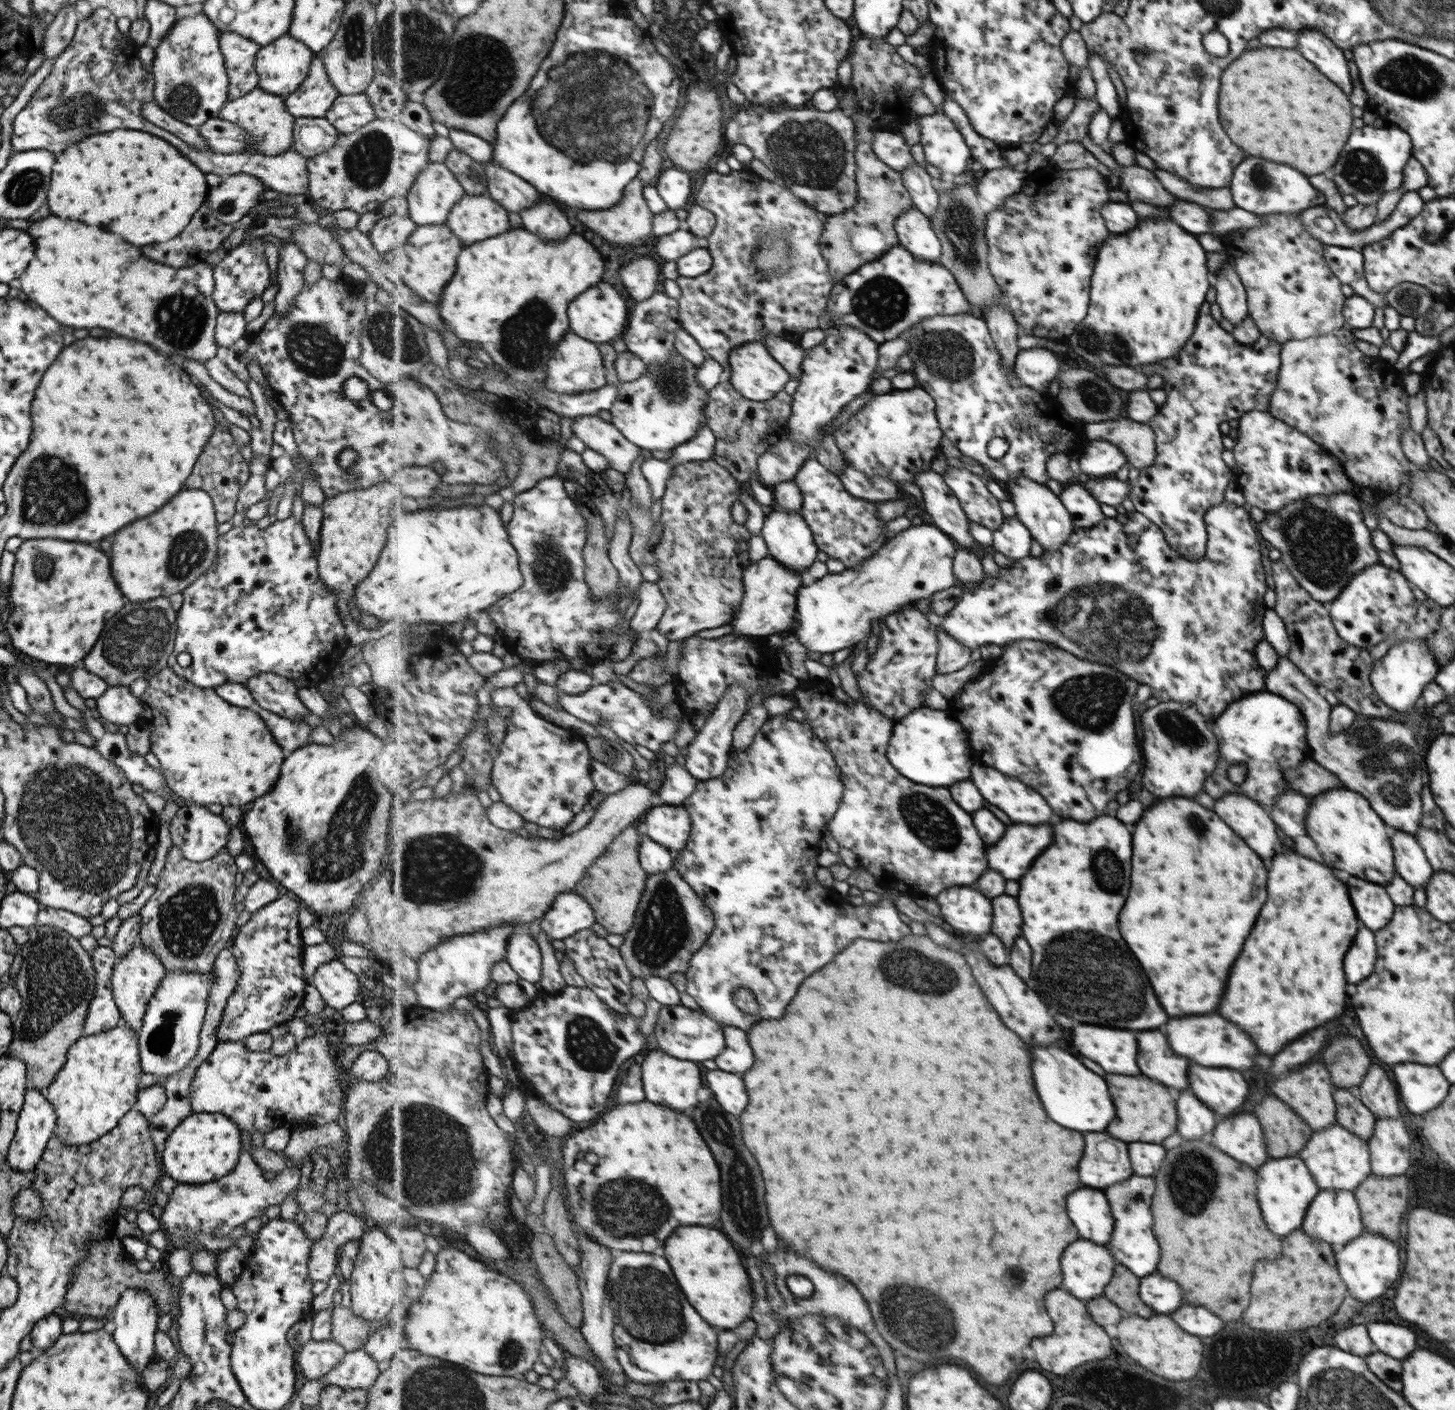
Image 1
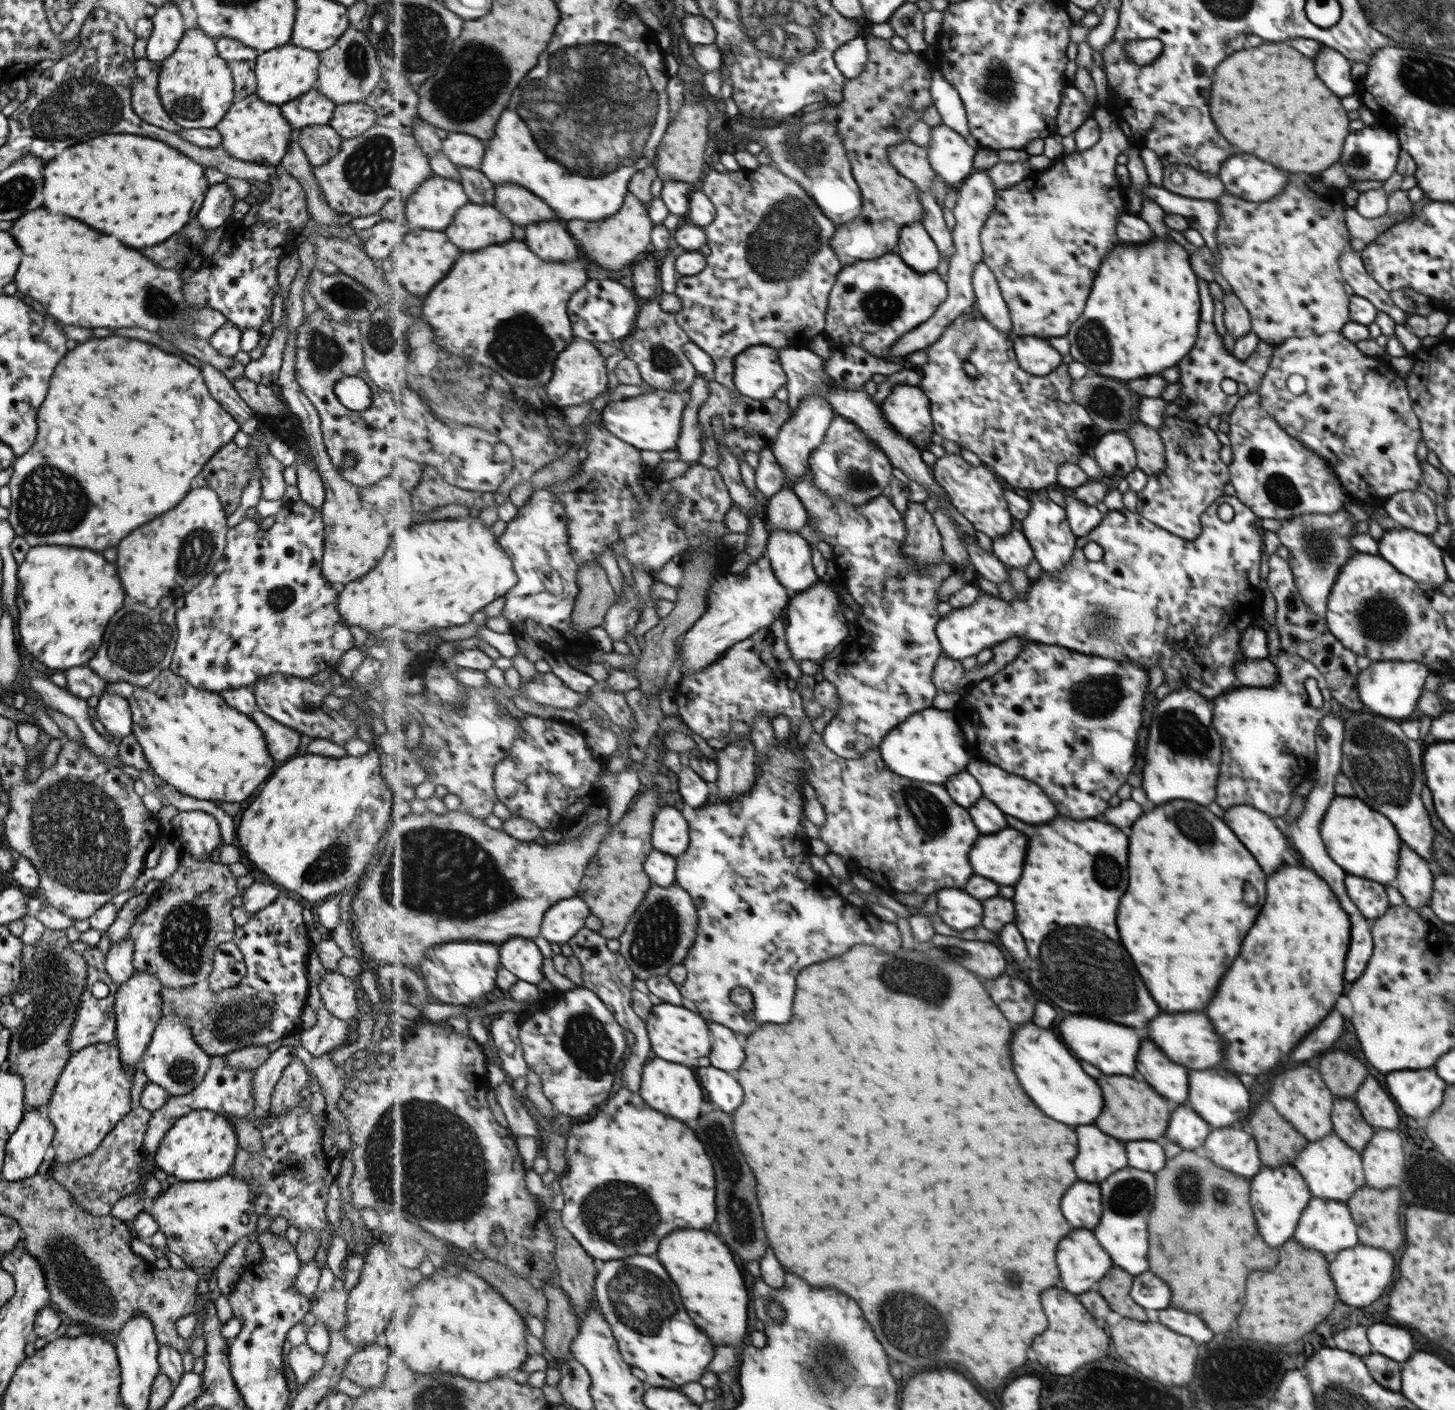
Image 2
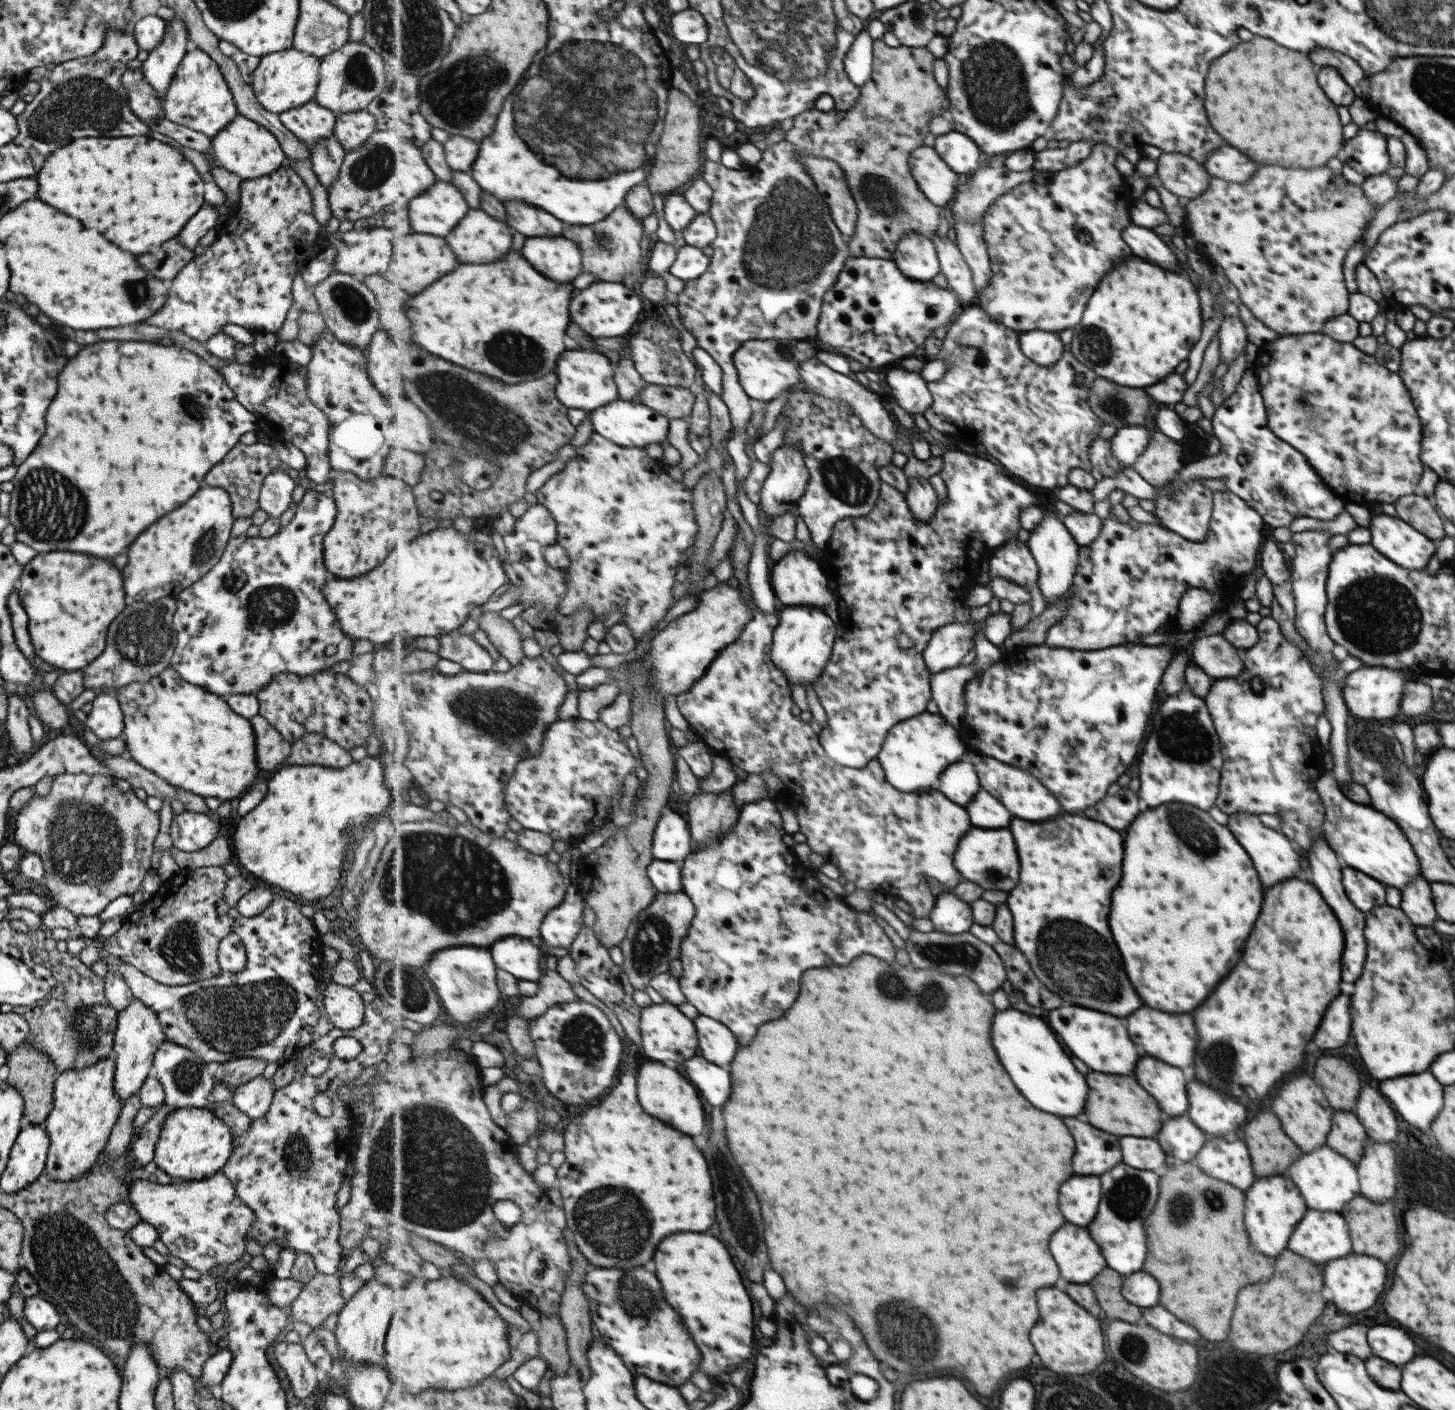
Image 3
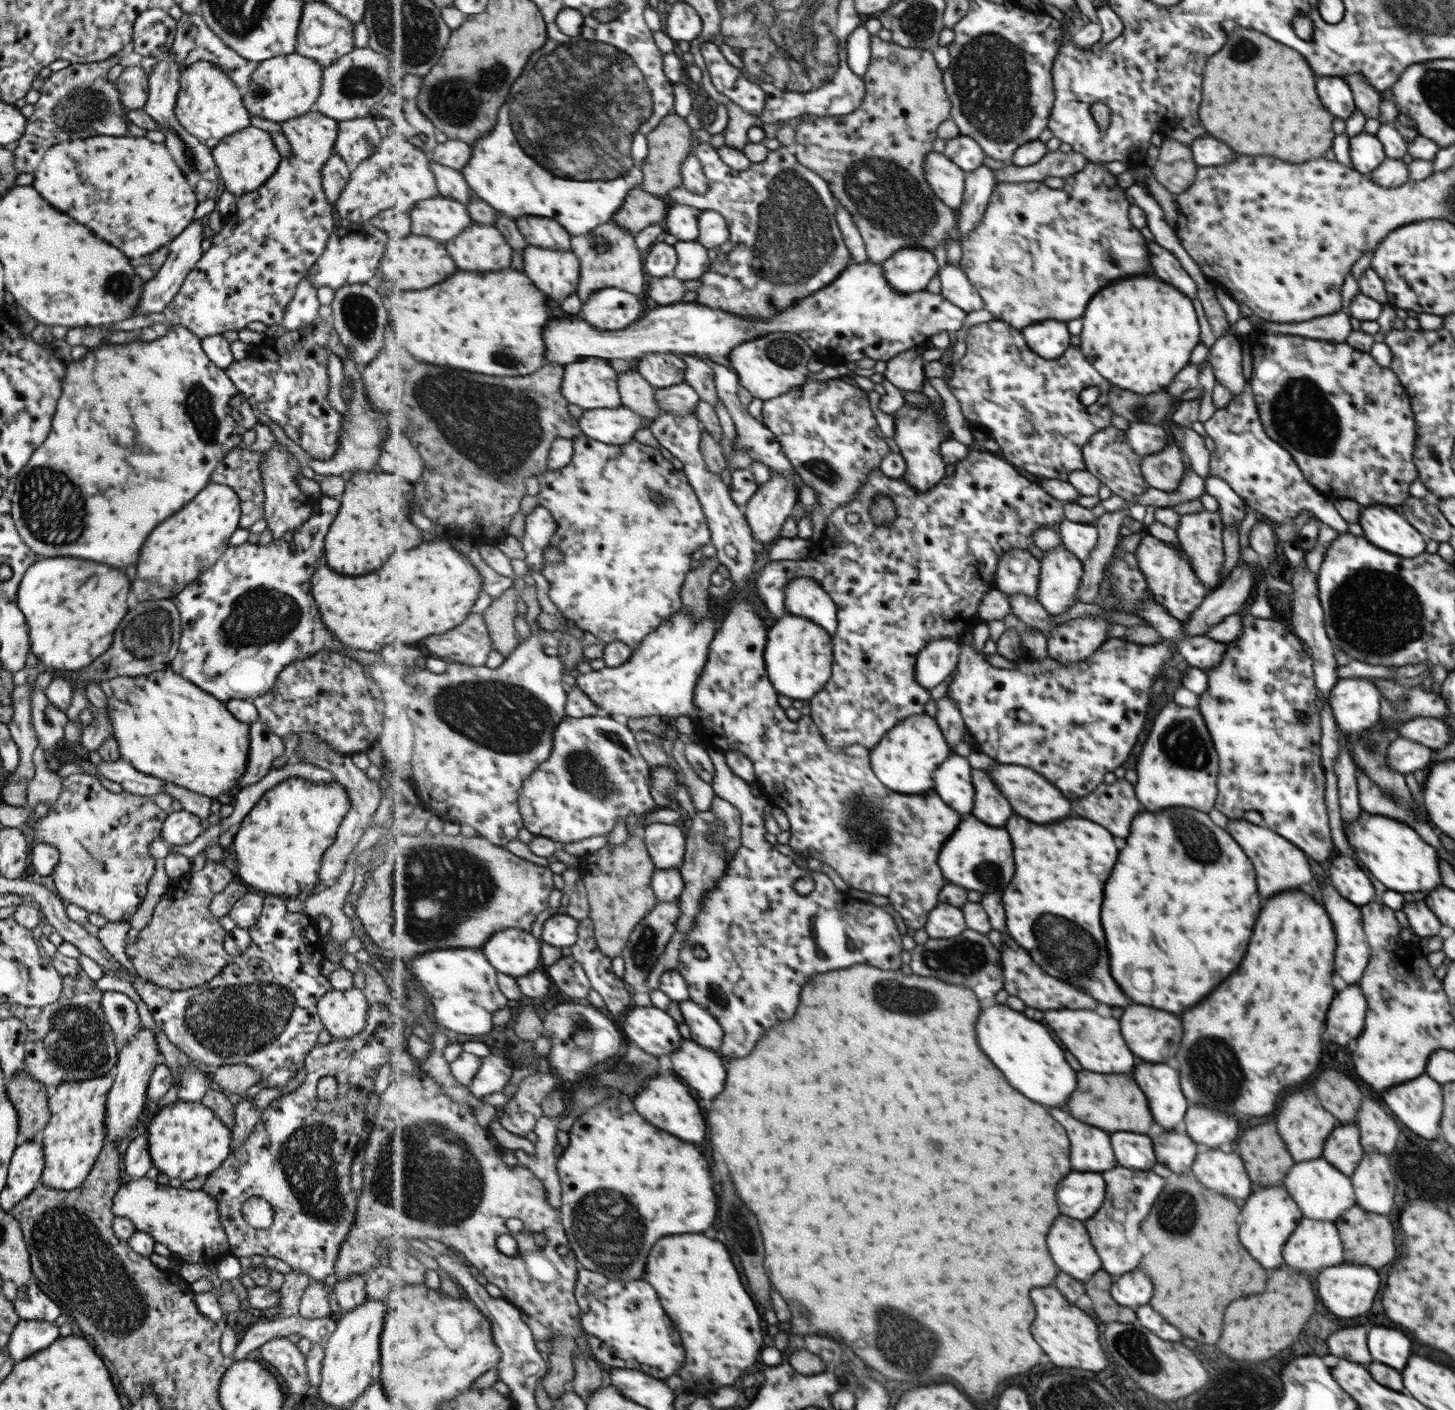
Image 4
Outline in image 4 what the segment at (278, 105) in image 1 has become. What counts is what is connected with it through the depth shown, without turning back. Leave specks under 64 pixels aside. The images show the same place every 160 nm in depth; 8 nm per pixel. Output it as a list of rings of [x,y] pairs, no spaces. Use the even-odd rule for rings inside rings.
[[[251,125],[221,138],[210,148],[210,153],[218,168],[221,190],[237,198],[261,186],[276,171],[281,159],[270,134]]]

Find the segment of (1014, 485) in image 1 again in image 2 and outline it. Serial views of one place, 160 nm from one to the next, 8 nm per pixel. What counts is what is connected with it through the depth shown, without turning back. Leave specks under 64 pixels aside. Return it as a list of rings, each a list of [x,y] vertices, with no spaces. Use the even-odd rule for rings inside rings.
[[[1034,493],[1028,497],[1031,501],[1031,510],[1021,521],[1022,530],[1034,548],[1036,560],[1039,562],[1042,570],[1045,570],[1045,573],[1054,575],[1061,572],[1071,560],[1078,538],[1072,533],[1071,527],[1068,525],[1067,512],[1064,510],[1064,507],[1059,506],[1047,495],[1043,496],[1043,494]]]

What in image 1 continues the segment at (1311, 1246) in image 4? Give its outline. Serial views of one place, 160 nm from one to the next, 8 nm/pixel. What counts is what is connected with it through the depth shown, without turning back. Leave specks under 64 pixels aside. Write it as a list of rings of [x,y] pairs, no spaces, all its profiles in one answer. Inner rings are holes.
[[[1321,1188],[1306,1208],[1300,1228],[1305,1234],[1320,1238],[1323,1242],[1328,1242],[1331,1246],[1339,1246],[1339,1248],[1365,1231],[1353,1191]]]

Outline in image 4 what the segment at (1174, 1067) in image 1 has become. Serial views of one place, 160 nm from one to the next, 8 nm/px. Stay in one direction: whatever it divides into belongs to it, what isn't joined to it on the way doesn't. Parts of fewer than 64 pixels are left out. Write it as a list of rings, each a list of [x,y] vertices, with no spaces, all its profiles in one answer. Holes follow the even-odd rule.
[[[1143,1062],[1137,1066],[1137,1070],[1133,1070],[1133,1078],[1137,1078],[1137,1082],[1141,1082],[1141,1090],[1149,1094],[1157,1124],[1163,1130],[1185,1130],[1185,1098],[1179,1088],[1177,1070],[1165,1064]]]

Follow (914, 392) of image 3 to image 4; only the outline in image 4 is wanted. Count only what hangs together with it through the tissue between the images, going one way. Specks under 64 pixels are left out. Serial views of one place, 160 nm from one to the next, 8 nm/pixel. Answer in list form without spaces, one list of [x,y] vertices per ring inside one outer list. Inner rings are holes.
[[[928,346],[915,347],[907,353],[899,354],[887,363],[884,377],[897,389],[921,392],[927,378],[926,361],[923,358]]]

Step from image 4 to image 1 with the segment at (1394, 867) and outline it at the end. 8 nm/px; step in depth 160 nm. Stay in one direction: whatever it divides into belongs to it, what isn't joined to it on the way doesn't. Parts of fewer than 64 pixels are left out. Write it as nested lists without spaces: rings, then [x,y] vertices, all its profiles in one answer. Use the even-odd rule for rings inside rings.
[[[1327,790],[1313,796],[1313,806],[1308,808],[1305,830],[1315,842],[1323,862],[1329,862],[1329,866],[1337,870],[1345,870],[1355,878],[1387,886],[1394,873],[1395,856],[1391,854],[1392,844],[1389,844],[1389,834],[1394,830],[1385,828],[1383,820],[1363,795],[1351,790]]]

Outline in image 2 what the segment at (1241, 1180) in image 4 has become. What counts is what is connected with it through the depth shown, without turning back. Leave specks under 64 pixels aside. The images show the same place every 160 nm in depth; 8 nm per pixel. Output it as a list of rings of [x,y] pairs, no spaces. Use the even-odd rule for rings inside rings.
[[[1245,1128],[1213,1130],[1205,1137],[1199,1152],[1218,1167],[1230,1170],[1233,1174],[1241,1174],[1247,1180],[1255,1177],[1262,1168],[1255,1139]]]

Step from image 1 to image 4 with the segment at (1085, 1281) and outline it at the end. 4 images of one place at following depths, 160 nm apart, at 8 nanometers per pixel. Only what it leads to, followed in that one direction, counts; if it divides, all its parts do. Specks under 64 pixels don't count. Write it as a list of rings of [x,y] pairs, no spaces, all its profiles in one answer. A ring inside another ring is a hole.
[[[1065,1216],[1057,1218],[1057,1226],[1053,1226],[1053,1234],[1049,1234],[1049,1250],[1057,1266],[1061,1266],[1061,1272],[1069,1274],[1071,1279],[1078,1282],[1085,1281],[1100,1271],[1100,1260],[1093,1246],[1089,1244],[1089,1236],[1083,1224],[1073,1218],[1065,1218]]]

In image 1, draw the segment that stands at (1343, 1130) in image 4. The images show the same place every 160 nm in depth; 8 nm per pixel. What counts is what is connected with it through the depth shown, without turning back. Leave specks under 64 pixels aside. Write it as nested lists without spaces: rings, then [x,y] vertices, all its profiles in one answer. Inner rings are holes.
[[[1336,1088],[1337,1125],[1345,1127],[1358,1137],[1367,1140],[1372,1136],[1373,1114],[1355,1095],[1353,1090]]]

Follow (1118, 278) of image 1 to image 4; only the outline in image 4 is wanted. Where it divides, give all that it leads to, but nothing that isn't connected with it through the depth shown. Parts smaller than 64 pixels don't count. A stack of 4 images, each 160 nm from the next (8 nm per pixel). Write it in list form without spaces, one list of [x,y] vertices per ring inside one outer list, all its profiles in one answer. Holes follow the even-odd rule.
[[[1143,274],[1121,278],[1101,288],[1097,292],[1097,298],[1092,297],[1088,302],[1087,308],[1089,310],[1086,309],[1081,318],[1083,328],[1078,345],[1081,355],[1089,358],[1089,362],[1093,362],[1093,366],[1097,366],[1097,370],[1101,370],[1101,374],[1105,374],[1105,380],[1109,380],[1113,386],[1133,390],[1135,394],[1157,392],[1171,384],[1173,376],[1188,364],[1191,350],[1199,342],[1199,324],[1195,320],[1191,300],[1155,276]]]

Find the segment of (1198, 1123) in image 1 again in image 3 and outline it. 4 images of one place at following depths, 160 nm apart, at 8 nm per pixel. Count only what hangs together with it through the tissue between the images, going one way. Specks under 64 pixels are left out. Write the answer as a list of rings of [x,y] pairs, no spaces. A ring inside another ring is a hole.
[[[1177,1116],[1161,1126],[1161,1134],[1155,1140],[1165,1154],[1175,1156],[1176,1162],[1192,1162],[1203,1148],[1205,1138],[1204,1132],[1187,1116]]]

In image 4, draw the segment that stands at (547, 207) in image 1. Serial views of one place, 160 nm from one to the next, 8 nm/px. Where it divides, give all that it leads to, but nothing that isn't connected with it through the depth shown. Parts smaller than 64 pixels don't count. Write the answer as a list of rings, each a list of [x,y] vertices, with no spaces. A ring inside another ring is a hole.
[[[529,246],[523,252],[523,263],[523,270],[548,298],[565,300],[569,294],[577,293],[581,261],[573,252]]]

